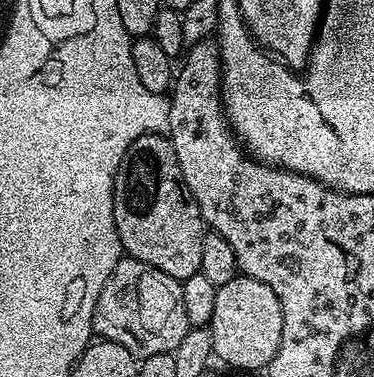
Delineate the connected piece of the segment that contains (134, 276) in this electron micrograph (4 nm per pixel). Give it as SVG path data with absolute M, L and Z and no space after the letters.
M129 255L123 256L122 260L116 263L112 275L108 275L100 291L100 299L96 299L92 323L94 333L101 340L120 343L120 347L124 347L136 359L148 355L173 353L176 347L180 347L180 339L184 339L184 335L192 328L188 313L184 311L182 282L172 279L172 275L164 275L164 271L156 271L156 267L137 261Z

